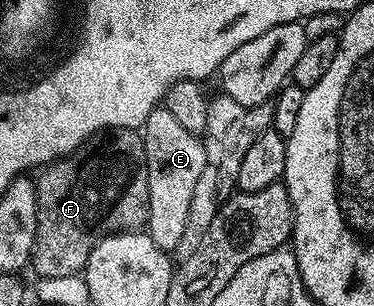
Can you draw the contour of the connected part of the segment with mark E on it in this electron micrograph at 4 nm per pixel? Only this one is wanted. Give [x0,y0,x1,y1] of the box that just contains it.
[143,108,207,252]

